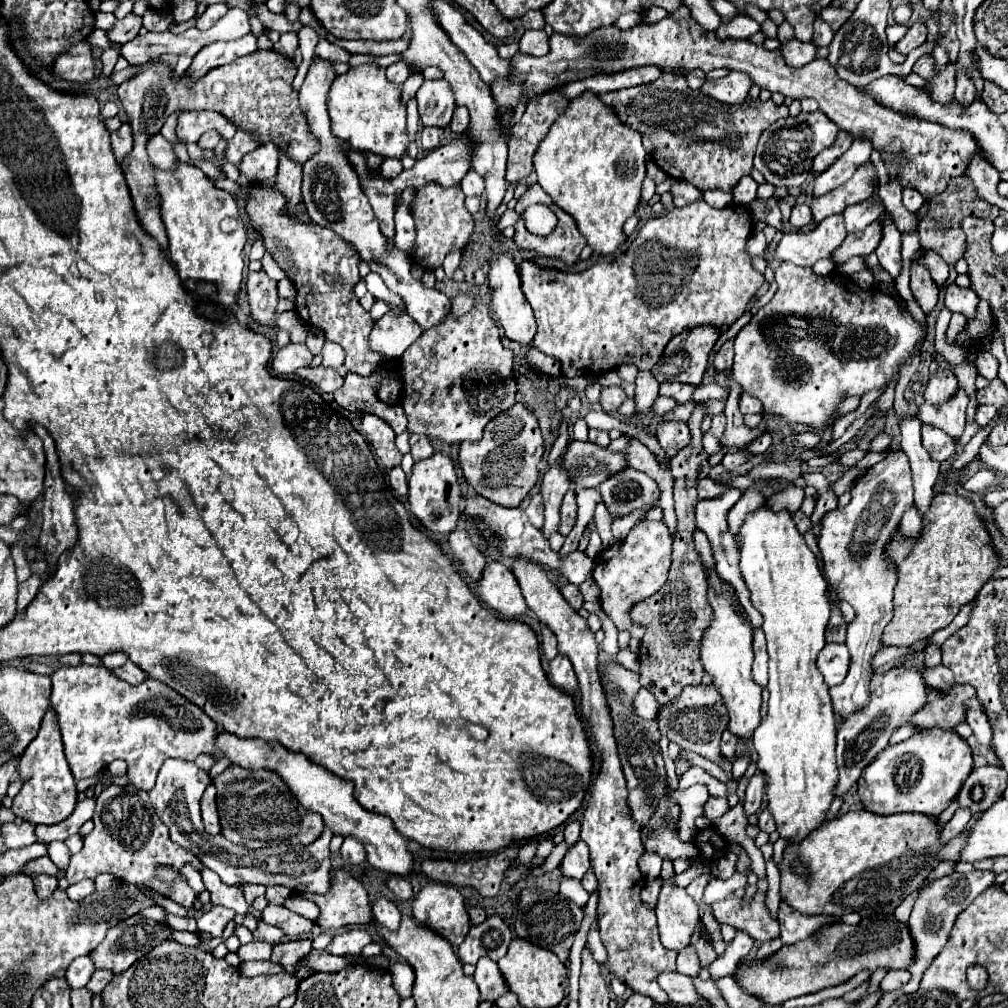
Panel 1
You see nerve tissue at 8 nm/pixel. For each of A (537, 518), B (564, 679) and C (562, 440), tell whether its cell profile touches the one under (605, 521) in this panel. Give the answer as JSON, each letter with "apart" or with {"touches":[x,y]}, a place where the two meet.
{"A":"apart","B":"apart","C":"apart"}

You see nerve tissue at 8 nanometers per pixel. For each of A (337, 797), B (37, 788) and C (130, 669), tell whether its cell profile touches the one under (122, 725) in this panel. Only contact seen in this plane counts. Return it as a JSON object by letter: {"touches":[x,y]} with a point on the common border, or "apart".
{"A":{"touches":[216,744]},"B":{"touches":[62,742]},"C":{"touches":[126,681]}}

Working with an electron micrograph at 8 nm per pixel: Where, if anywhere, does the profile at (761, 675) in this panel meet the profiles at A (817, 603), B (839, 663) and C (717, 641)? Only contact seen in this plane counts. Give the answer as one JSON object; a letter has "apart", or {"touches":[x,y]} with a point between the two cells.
{"A":{"touches":[767,655]},"B":"apart","C":{"touches":[752,662]}}

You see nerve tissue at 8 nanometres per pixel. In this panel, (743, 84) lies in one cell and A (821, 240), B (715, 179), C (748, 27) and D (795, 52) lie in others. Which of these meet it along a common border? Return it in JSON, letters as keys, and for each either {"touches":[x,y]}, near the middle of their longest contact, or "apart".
{"A":"apart","B":{"touches":[722,101]},"C":"apart","D":"apart"}

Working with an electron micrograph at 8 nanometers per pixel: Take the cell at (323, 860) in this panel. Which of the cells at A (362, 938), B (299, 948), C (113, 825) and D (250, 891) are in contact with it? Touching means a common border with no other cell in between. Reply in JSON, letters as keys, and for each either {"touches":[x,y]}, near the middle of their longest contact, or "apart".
{"A":"apart","B":"apart","C":{"touches":[169,834]},"D":{"touches":[254,883]}}

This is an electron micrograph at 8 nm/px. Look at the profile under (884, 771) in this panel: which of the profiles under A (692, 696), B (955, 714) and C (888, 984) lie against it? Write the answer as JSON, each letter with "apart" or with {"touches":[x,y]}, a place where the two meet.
{"A":"apart","B":{"touches":[937,727]},"C":"apart"}

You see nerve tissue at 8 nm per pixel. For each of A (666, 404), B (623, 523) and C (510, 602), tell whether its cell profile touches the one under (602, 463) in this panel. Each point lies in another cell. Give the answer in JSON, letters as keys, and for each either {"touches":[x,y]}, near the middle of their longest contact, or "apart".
{"A":"apart","B":"apart","C":"apart"}

